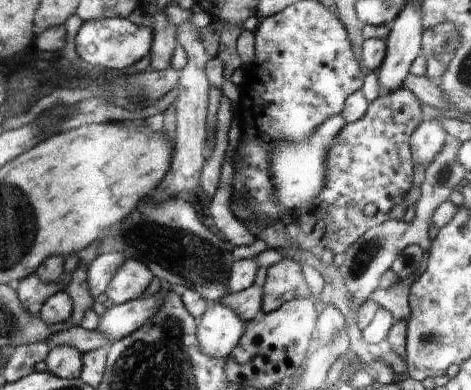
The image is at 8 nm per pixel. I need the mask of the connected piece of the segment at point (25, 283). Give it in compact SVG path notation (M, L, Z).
M37 274L27 276L18 283L16 294L20 299L22 308L31 316L36 316L41 311L42 305L54 293L66 288L62 282L45 283Z

